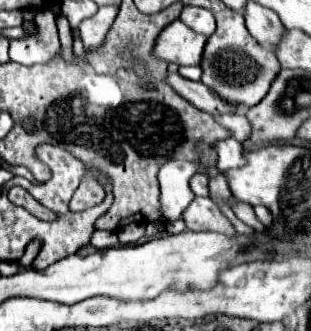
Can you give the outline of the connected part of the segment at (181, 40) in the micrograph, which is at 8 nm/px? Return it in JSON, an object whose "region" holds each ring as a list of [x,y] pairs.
{"region":[[[177,19],[157,35],[153,55],[165,63],[199,65],[205,39],[205,35],[193,35],[193,31]]]}

